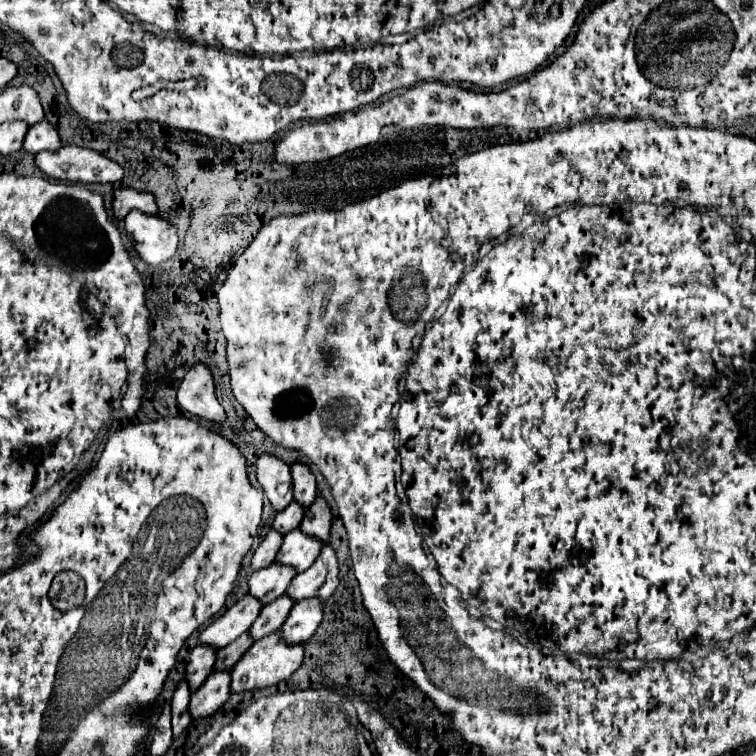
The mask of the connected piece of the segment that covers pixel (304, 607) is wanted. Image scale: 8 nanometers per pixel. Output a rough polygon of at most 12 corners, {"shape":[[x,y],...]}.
{"shape":[[320,600],[296,602],[278,632],[304,644],[322,622]]}

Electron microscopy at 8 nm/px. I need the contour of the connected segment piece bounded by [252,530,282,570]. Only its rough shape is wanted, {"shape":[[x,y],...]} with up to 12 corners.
{"shape":[[270,530],[252,556],[252,568],[270,566],[280,544],[280,534]]}

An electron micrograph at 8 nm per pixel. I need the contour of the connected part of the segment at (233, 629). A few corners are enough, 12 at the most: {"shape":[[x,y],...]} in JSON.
{"shape":[[240,598],[198,636],[220,650],[244,634],[262,604]]}

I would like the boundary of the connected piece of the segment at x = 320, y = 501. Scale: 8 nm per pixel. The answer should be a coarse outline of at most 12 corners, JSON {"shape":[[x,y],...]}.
{"shape":[[324,498],[304,512],[300,530],[328,544],[332,514]]}

